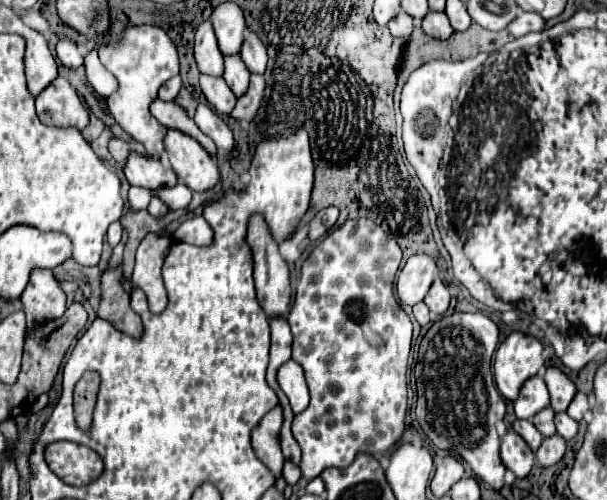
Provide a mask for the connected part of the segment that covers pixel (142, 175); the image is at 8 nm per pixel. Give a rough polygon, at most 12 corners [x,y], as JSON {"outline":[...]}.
{"outline":[[129,154],[131,186],[159,190],[177,184],[173,170],[151,156]]}

